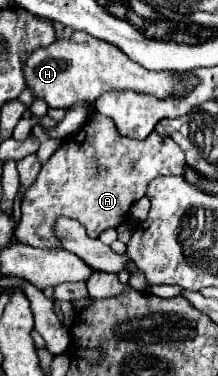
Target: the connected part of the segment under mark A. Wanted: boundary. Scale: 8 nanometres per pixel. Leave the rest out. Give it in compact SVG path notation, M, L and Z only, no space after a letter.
M98 111L90 113L84 127L70 139L64 139L56 153L42 165L40 175L26 191L22 203L22 221L16 225L18 243L44 249L60 249L54 233L58 217L68 217L84 225L88 237L118 227L134 201L146 195L148 183L162 175L184 175L184 151L166 135L150 133L144 141L122 137L114 121Z

